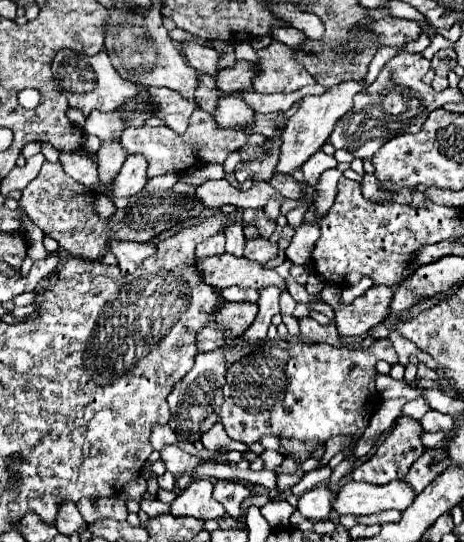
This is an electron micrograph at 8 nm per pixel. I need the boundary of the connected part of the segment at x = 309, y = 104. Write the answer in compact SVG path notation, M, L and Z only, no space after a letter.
M342 82L338 86L328 88L320 96L306 96L302 100L302 106L298 108L298 112L288 120L286 128L280 134L282 146L280 146L280 162L278 162L276 170L280 174L290 174L290 172L302 168L302 164L312 154L316 154L322 148L322 144L328 140L328 136L330 136L336 120L340 116L344 116L352 108L352 96L358 94L358 92L362 92L362 90L364 90L362 82Z

